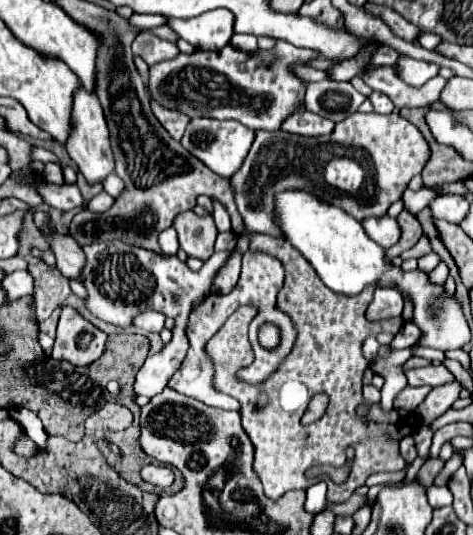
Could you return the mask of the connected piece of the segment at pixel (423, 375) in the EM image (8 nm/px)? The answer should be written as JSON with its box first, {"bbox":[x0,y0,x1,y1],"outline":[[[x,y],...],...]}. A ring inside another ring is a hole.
{"bbox":[406,365,454,387],"outline":[[[430,365],[430,367],[422,367],[422,369],[408,369],[406,377],[408,377],[408,385],[412,385],[412,387],[418,387],[418,385],[438,387],[438,385],[444,385],[448,381],[454,381],[454,377],[450,375],[450,371],[444,365]]]}

